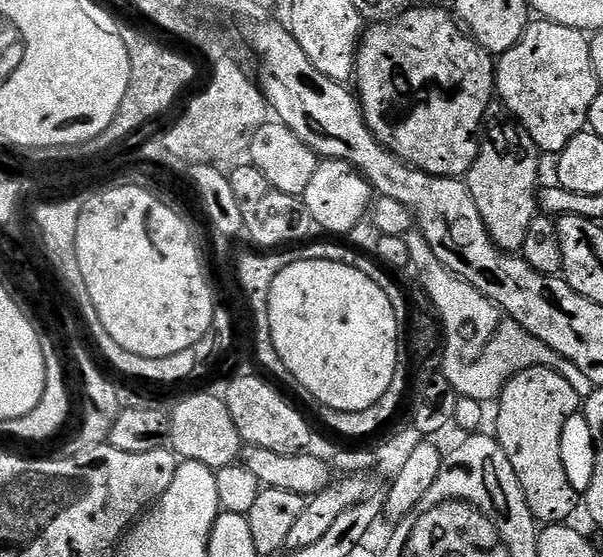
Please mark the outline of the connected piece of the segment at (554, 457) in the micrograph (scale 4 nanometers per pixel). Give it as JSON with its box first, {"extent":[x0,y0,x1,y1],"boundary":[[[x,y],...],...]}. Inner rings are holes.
{"extent":[493,366,581,524],"boundary":[[[534,366],[515,374],[507,385],[504,386],[502,394],[497,399],[499,411],[495,414],[495,430],[493,437],[499,441],[505,456],[509,456],[509,464],[513,464],[513,472],[517,472],[517,480],[527,497],[527,503],[531,514],[539,524],[563,524],[575,510],[575,505],[580,505],[581,494],[574,490],[569,484],[569,477],[565,474],[561,458],[561,434],[565,422],[574,414],[580,413],[581,399],[573,384],[565,380],[565,376],[557,376],[544,366]]]}

